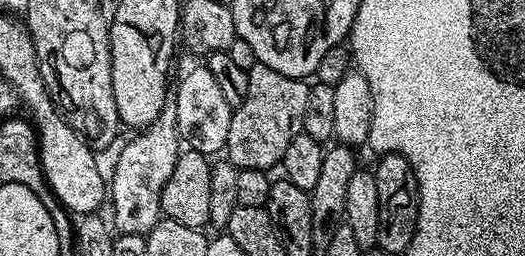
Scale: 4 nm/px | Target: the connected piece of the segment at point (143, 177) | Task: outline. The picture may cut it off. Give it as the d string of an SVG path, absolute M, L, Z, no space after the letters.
M166 104L159 119L148 129L142 129L121 149L117 157L117 166L111 173L111 205L113 201L113 221L117 224L116 232L140 233L147 235L162 220L161 196L163 187L167 187L167 179L171 179L171 171L175 171L179 138L177 136L177 120L175 107Z

